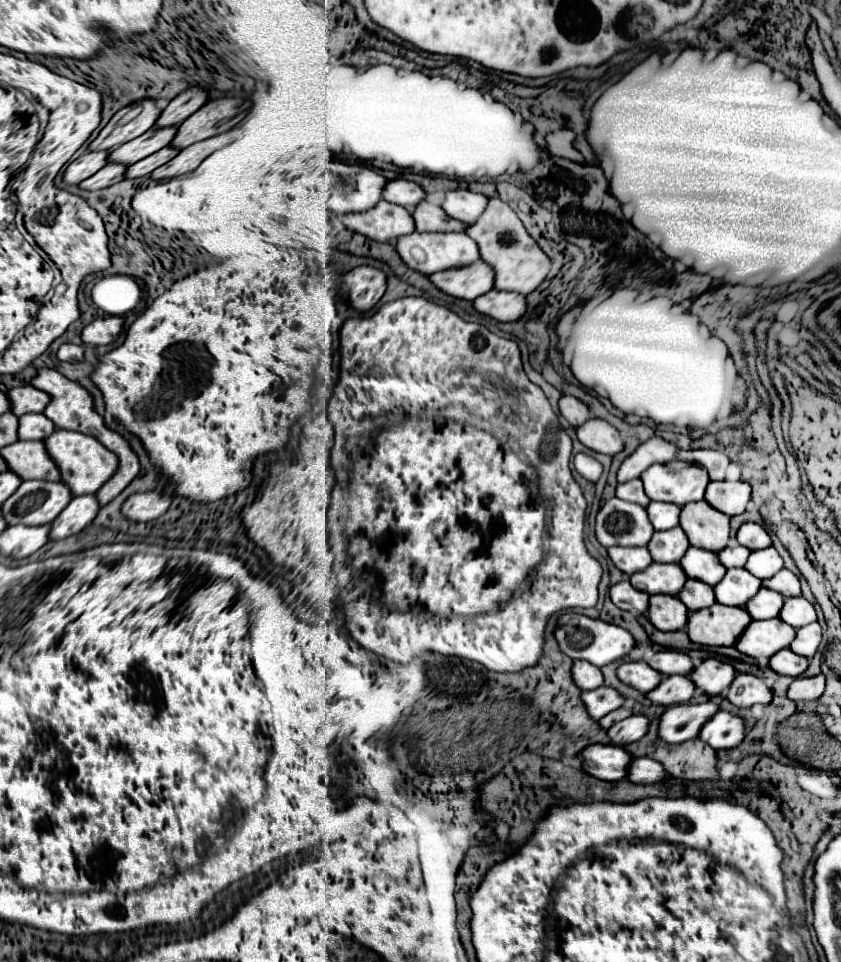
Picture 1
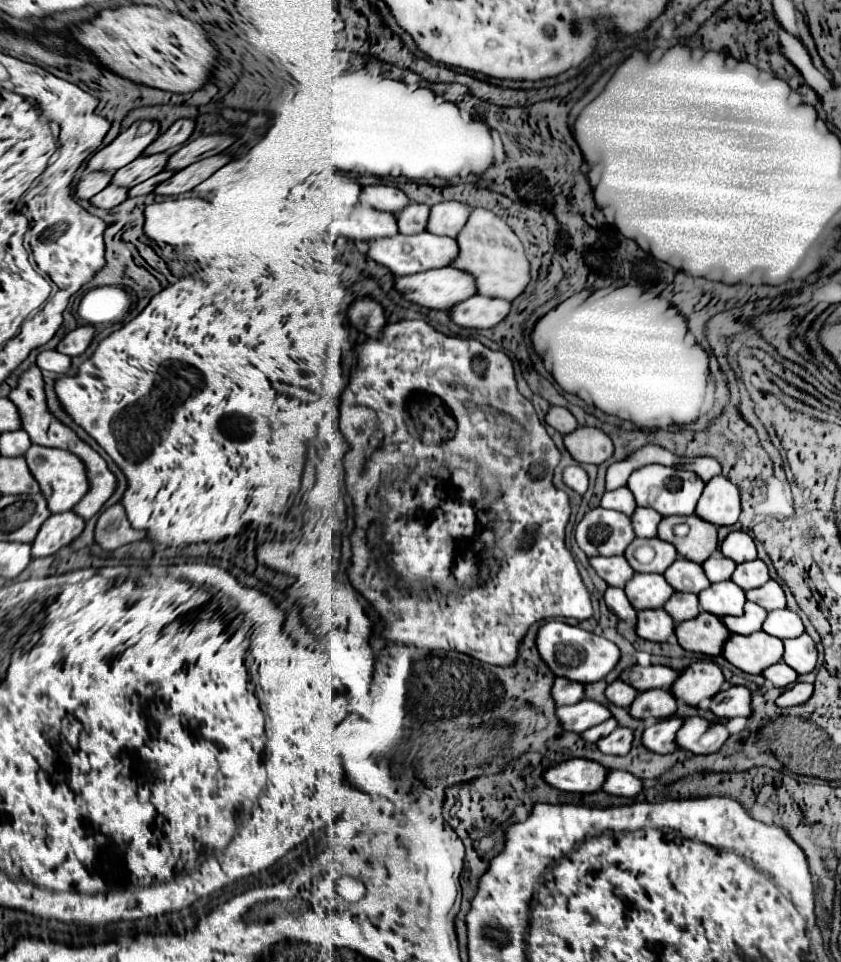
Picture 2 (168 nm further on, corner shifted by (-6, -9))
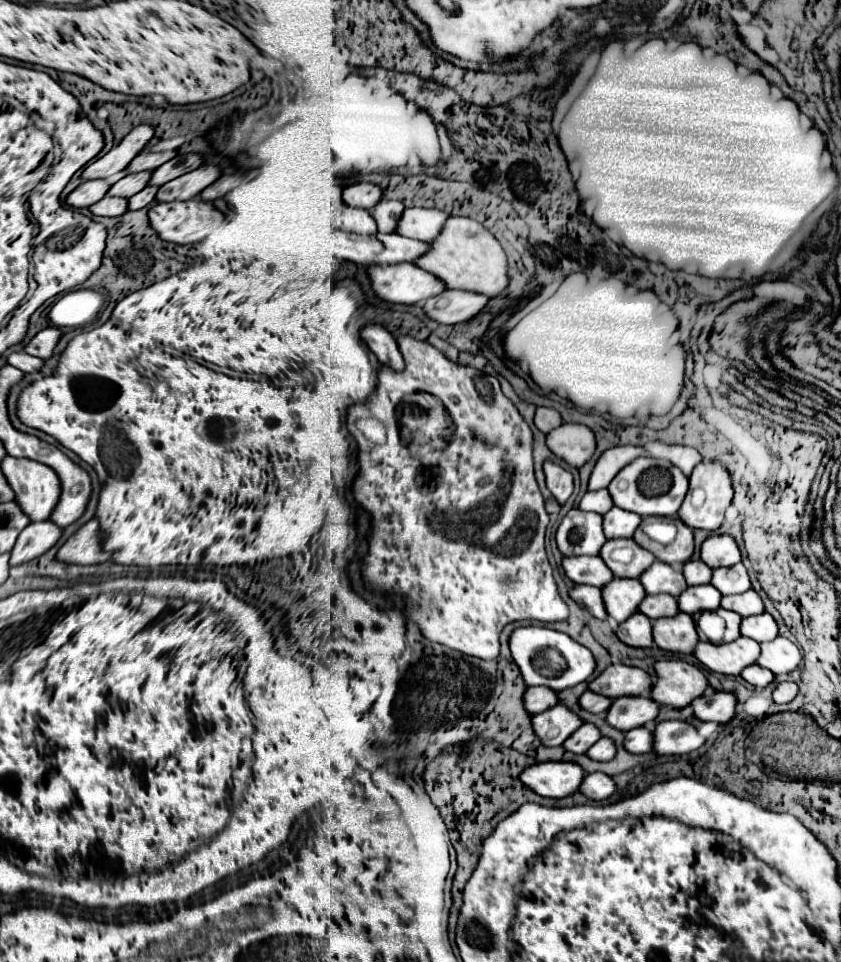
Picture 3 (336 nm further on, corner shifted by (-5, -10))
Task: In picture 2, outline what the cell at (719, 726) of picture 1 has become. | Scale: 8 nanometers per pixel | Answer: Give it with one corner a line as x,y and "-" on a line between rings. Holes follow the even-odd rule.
684,718
682,728
678,730
678,748
692,754
712,754
718,752
726,742
728,730
720,722
708,722
704,718

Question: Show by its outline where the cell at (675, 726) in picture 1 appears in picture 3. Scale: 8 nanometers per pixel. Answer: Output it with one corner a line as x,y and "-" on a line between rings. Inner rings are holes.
647,727
641,729
631,729
625,735
625,749
631,753
651,753
653,751
653,731

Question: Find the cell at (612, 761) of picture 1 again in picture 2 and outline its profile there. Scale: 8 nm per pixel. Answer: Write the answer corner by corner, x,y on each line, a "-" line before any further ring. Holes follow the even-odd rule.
572,758
546,768
542,780
546,780
546,784
562,792
588,794
602,788
602,782
606,780
606,772
608,770
604,766
592,760

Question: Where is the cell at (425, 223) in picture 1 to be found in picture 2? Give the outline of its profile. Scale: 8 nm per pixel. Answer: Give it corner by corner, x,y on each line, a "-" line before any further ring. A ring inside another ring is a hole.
408,204
402,208
400,214
396,214
398,220
398,230
400,234
420,234
426,230
426,220
428,220
428,206
426,204

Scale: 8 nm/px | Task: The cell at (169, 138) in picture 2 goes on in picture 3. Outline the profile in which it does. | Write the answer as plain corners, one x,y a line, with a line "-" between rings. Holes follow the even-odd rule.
175,149
173,151
159,151
159,153
139,153
121,175
137,173
137,171
155,171
159,165
163,165
169,159
173,159
175,155
177,155

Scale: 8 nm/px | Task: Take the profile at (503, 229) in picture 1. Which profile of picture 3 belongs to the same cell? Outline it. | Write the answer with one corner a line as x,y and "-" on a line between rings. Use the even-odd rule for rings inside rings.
449,217
441,237
431,243
433,249
419,257
415,263
443,279
449,289
463,289
483,293
487,297
497,297
509,285
509,263
503,245
495,239
495,235
471,217

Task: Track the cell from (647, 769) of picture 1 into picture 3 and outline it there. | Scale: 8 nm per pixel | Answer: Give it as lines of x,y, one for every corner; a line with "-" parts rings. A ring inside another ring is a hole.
589,773
585,781
581,783
581,793
585,793
593,801
603,801
609,799
617,791
617,785
613,777
605,773

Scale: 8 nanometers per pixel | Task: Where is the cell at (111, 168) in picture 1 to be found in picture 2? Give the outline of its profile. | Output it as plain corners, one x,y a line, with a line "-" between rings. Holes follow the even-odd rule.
110,184
110,186
106,186
100,194
96,194
90,202
92,202
94,206
98,206
98,208
110,210
110,208
122,204
126,198
128,198
128,190
126,190
126,188
116,188
114,184

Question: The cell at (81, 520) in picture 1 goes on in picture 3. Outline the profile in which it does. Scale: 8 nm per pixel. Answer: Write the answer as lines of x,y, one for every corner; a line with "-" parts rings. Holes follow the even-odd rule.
53,521
29,523
21,531
17,545
11,551
11,565
21,565
21,563
41,557
61,539
61,535
63,535
63,529
55,525

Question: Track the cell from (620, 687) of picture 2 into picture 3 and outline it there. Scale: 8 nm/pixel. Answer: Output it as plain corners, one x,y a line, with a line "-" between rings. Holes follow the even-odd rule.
585,691
581,697
579,697
579,703
583,709
591,711
591,713
599,713
599,715
605,715
605,711
609,709
609,705
613,703
613,699
609,697
601,697
593,691

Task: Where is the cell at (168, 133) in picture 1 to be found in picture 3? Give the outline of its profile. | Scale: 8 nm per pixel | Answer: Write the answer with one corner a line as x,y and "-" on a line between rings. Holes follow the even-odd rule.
141,171
141,173
129,173
125,175
123,179
119,179
107,193
109,195
115,195
115,197
125,197
129,199
131,195
139,193
151,179
151,173
149,171

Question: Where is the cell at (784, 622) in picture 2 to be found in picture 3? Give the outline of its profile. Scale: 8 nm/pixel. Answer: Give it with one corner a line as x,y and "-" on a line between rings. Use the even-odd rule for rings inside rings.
769,613
751,615
751,617
745,617
745,621
741,623
741,633
745,637
759,641
759,643
773,641
779,635
779,625
777,625
775,617
769,615

